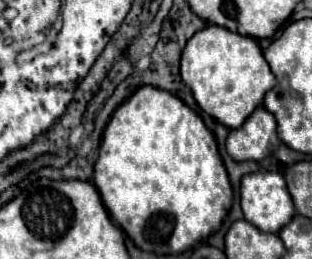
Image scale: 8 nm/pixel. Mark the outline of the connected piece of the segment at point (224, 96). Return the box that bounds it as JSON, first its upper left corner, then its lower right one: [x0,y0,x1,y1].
[180,25,278,129]

